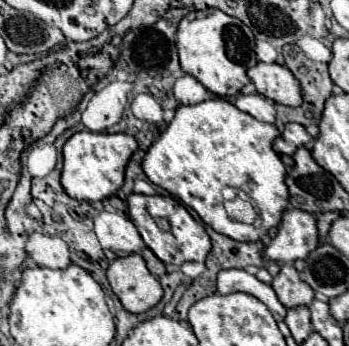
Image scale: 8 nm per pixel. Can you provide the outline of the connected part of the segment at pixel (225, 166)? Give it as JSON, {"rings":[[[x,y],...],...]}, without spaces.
{"rings":[[[220,97],[196,103],[196,105],[180,105],[176,109],[174,119],[166,127],[166,131],[148,149],[148,153],[142,161],[142,169],[154,185],[158,185],[158,187],[166,189],[168,193],[172,193],[174,197],[178,197],[186,207],[194,209],[204,223],[208,223],[214,231],[218,231],[226,237],[230,237],[230,217],[224,211],[224,201],[232,200],[232,195],[238,195],[244,200],[250,201],[257,213],[257,218],[250,225],[234,221],[232,239],[234,241],[256,241],[264,233],[268,233],[270,227],[280,225],[282,213],[288,207],[288,187],[284,183],[286,167],[280,161],[278,153],[272,149],[272,143],[278,135],[280,135],[280,131],[276,125],[262,123],[262,121],[254,119],[252,115],[240,111],[230,101],[220,99]]]}

